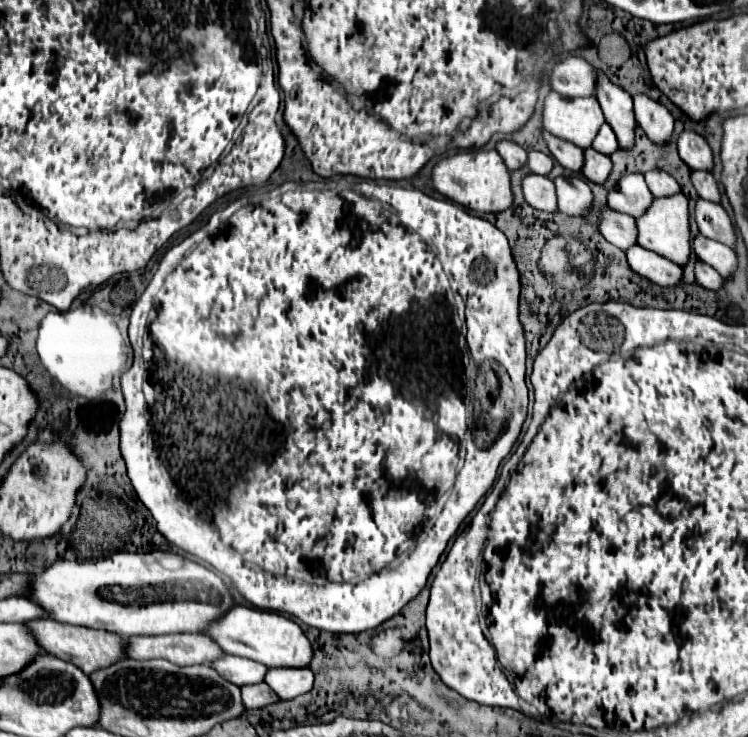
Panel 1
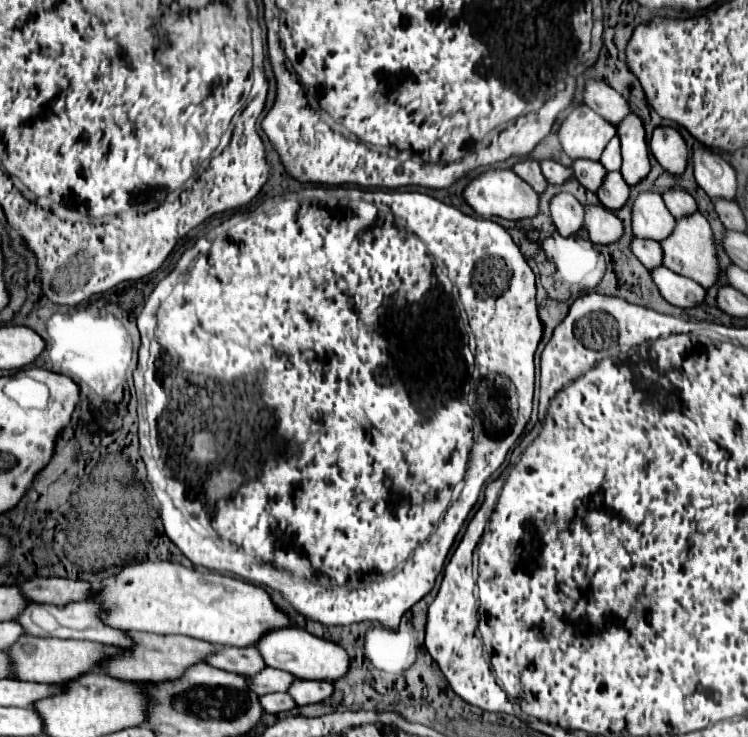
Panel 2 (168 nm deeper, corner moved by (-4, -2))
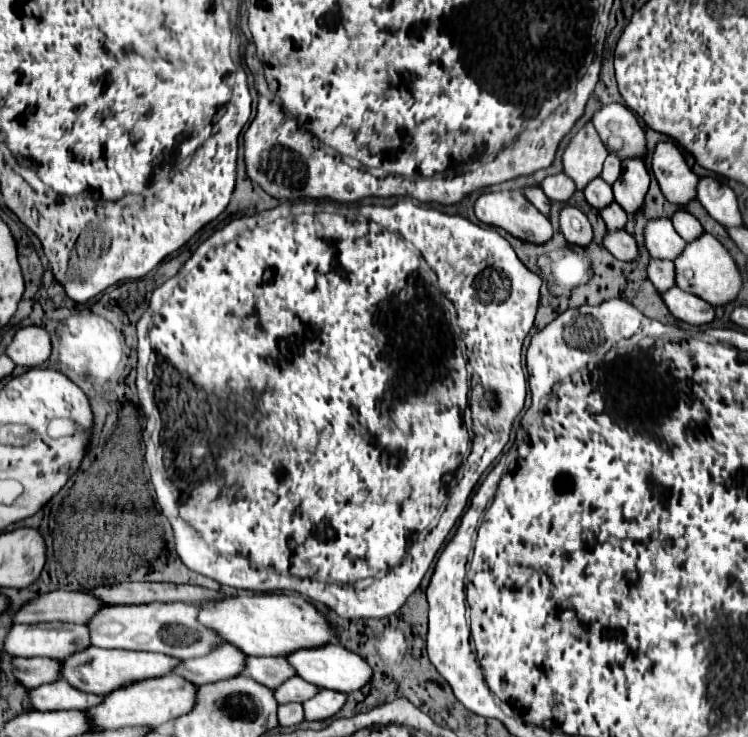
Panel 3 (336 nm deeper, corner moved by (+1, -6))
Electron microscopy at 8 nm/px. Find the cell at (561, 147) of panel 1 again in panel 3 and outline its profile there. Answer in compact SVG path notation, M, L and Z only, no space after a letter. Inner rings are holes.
M597 178L597 180L589 182L587 188L583 190L583 194L585 194L585 200L597 210L607 208L613 202L613 190L603 178Z

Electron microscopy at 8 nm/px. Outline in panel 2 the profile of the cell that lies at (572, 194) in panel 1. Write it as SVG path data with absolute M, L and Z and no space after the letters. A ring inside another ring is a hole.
M584 204L584 228L594 244L610 244L622 236L622 222L604 206Z

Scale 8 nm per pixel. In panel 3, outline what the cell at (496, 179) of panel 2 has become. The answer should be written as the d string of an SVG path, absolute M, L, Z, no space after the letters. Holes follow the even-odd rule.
M499 190L499 192L481 194L475 202L475 216L479 218L479 222L483 222L487 226L503 228L503 230L507 230L509 234L513 234L515 238L519 238L523 242L545 244L553 236L551 222L533 204L529 204L527 198L517 190Z

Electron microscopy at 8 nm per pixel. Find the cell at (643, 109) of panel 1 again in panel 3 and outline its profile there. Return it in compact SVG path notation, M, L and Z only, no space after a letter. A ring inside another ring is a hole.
M659 142L653 152L651 170L667 202L683 208L697 196L697 174L687 166L681 150L673 142Z

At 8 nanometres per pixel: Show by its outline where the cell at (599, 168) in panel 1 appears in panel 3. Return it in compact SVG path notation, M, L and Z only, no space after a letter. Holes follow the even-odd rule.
M615 202L601 210L601 218L605 220L609 232L613 232L613 230L623 230L625 224L627 224L627 214L625 214L625 210L623 210L619 204L615 204Z

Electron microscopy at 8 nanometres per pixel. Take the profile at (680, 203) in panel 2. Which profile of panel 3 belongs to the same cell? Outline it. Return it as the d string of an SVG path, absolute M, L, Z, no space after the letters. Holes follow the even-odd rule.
M677 210L677 214L671 218L671 222L683 240L695 240L697 236L701 236L705 232L703 226L699 224L699 220L685 210Z

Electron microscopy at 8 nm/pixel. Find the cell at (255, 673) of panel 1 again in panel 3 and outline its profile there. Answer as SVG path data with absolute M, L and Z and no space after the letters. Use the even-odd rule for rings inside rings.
M293 676L275 690L275 698L279 704L289 704L289 702L303 704L305 700L317 696L317 692L321 692L321 688L317 688L315 684L309 684L307 680L301 680L299 676Z

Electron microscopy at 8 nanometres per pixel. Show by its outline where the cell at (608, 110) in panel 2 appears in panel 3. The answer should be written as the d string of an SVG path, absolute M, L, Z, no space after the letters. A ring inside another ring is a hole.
M607 104L593 116L593 126L597 128L603 144L611 154L621 160L645 158L647 140L639 126L635 114L623 104Z

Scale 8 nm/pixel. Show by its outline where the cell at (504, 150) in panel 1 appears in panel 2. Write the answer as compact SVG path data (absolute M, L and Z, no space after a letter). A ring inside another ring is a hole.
M530 158L520 160L518 164L514 164L514 172L516 172L524 182L528 182L538 194L544 192L544 188L546 188L548 182L546 182L546 178L542 176L540 164L538 164L536 160L530 160Z

